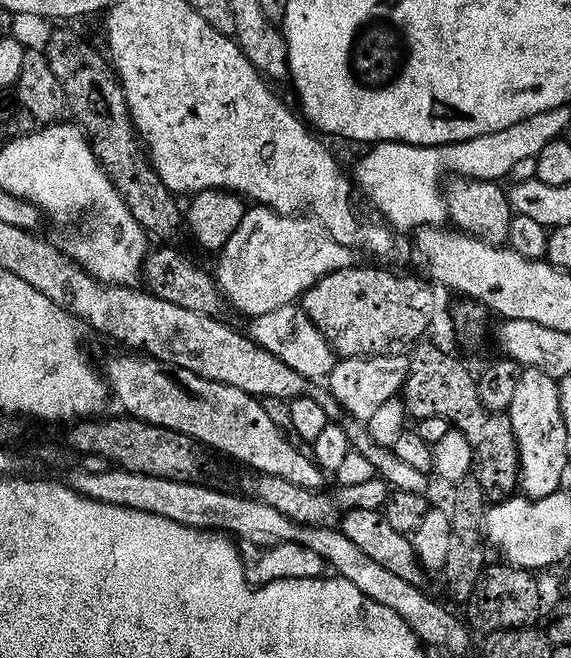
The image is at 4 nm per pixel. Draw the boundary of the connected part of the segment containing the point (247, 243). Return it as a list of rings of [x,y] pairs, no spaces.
[[[263,206],[253,209],[245,211],[242,226],[219,253],[220,269],[214,272],[227,303],[247,318],[296,304],[322,278],[353,267],[353,249],[338,243],[315,219],[300,214],[281,216]]]

